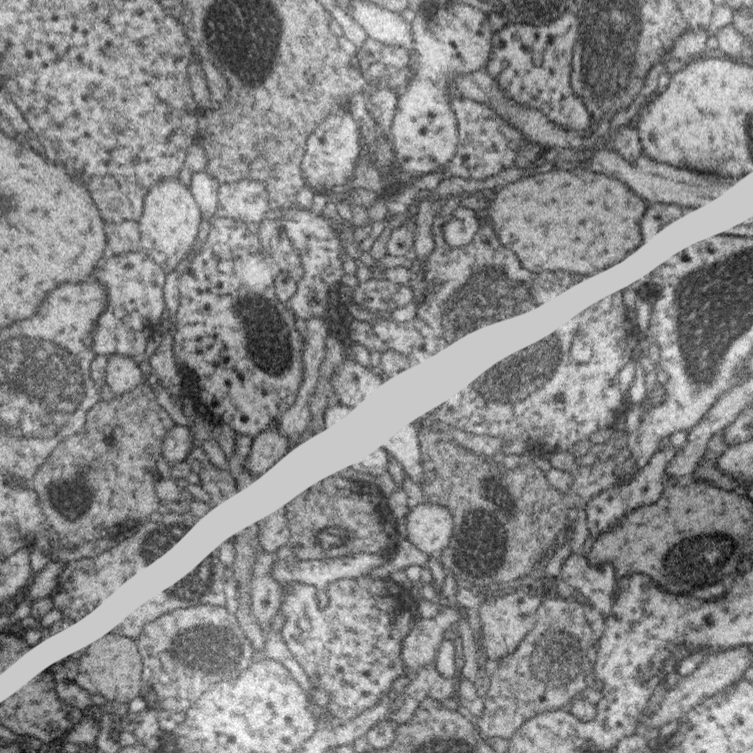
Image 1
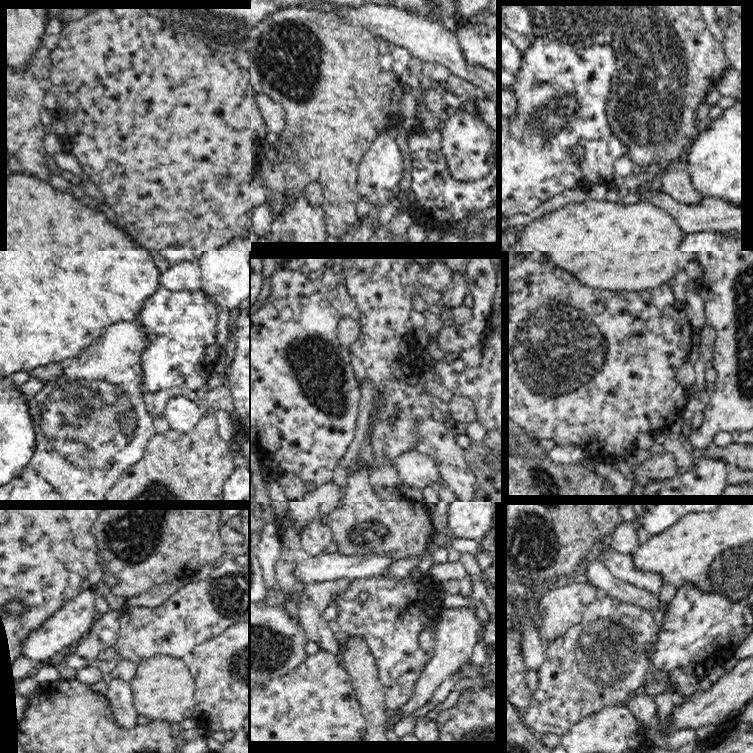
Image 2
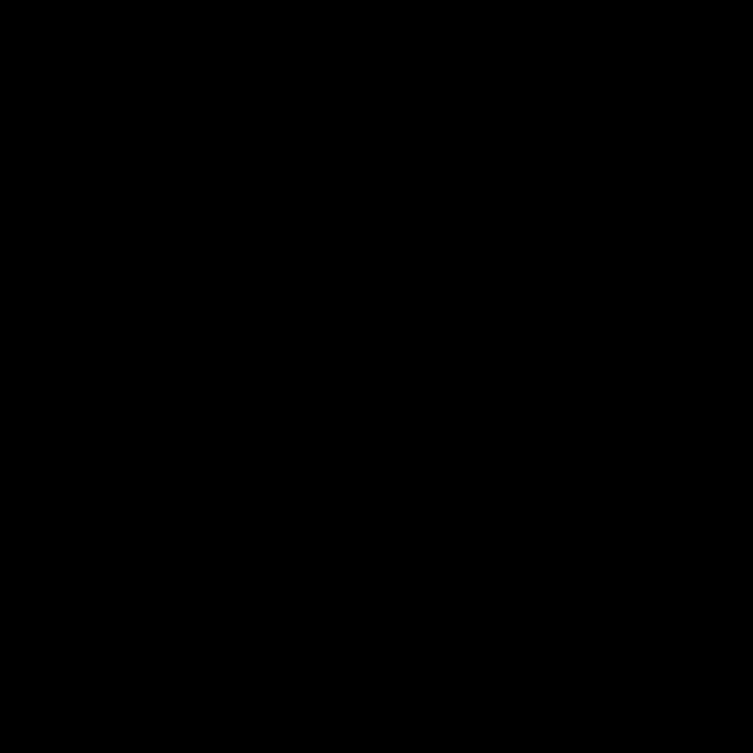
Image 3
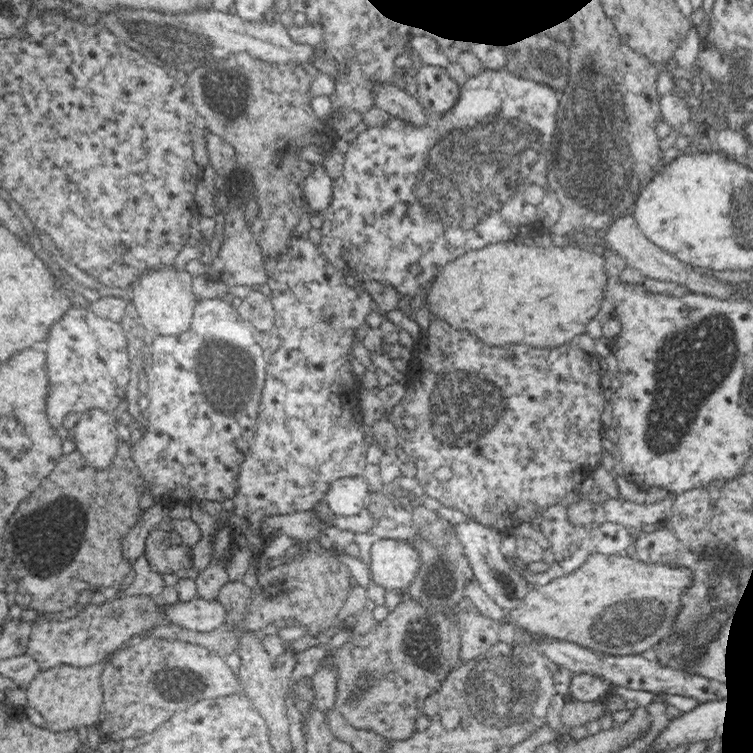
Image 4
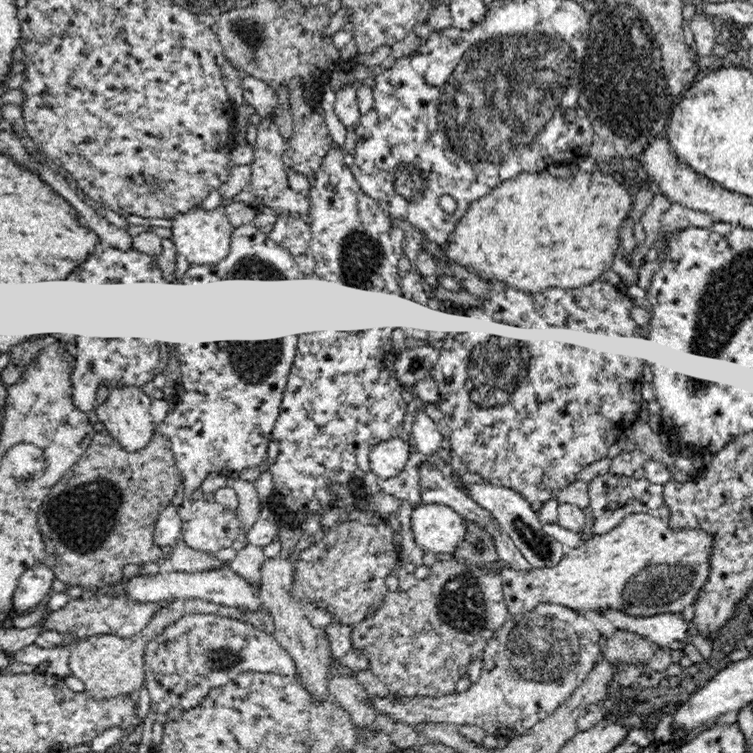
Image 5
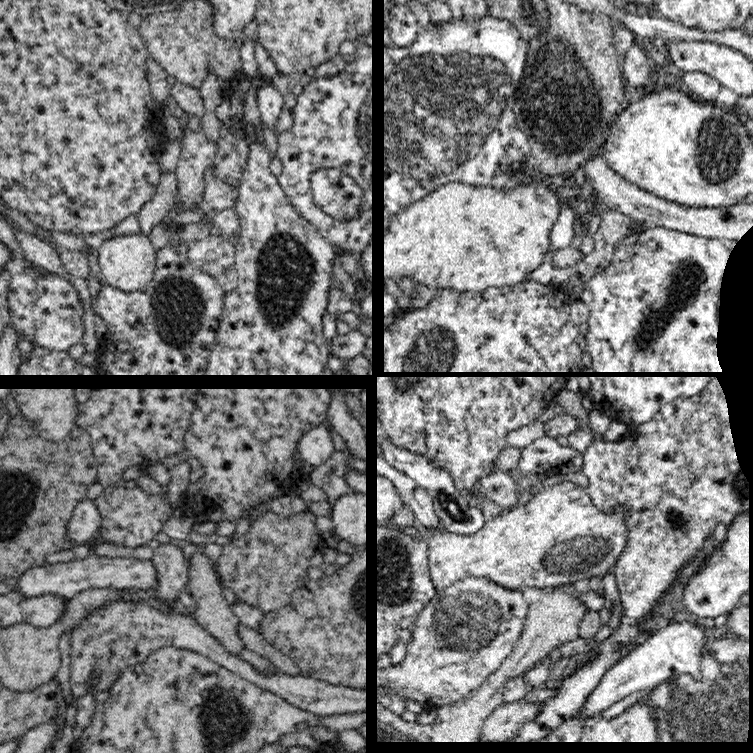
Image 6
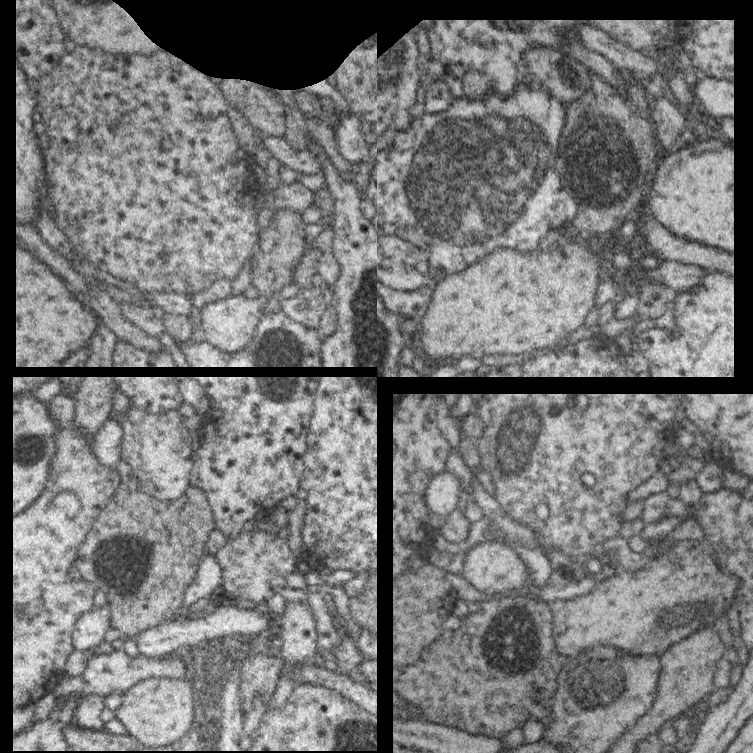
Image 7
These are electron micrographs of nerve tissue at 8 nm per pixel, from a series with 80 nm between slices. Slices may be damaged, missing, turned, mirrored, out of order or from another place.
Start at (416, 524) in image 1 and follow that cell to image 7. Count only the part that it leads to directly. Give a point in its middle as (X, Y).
(493, 567)

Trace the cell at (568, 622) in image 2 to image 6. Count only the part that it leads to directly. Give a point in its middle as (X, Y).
(559, 537)

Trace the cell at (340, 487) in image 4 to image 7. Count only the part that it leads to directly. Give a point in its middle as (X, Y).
(443, 495)

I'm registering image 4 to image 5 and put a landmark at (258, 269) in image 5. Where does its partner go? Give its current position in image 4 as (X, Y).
(222, 347)

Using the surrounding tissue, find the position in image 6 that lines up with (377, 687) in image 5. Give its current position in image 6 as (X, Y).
(295, 674)

